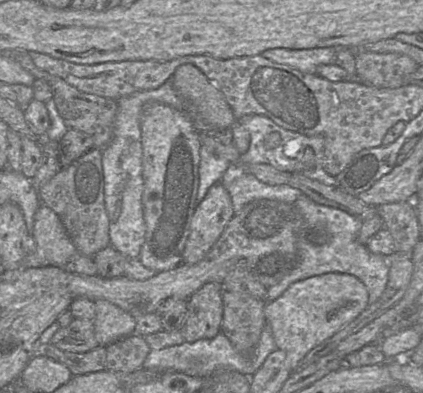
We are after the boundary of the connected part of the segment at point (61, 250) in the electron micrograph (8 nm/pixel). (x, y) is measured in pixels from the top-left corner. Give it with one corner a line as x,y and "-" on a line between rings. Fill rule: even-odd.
43,203
34,214
31,237
33,253
28,255
26,266
64,267
79,253
59,216

